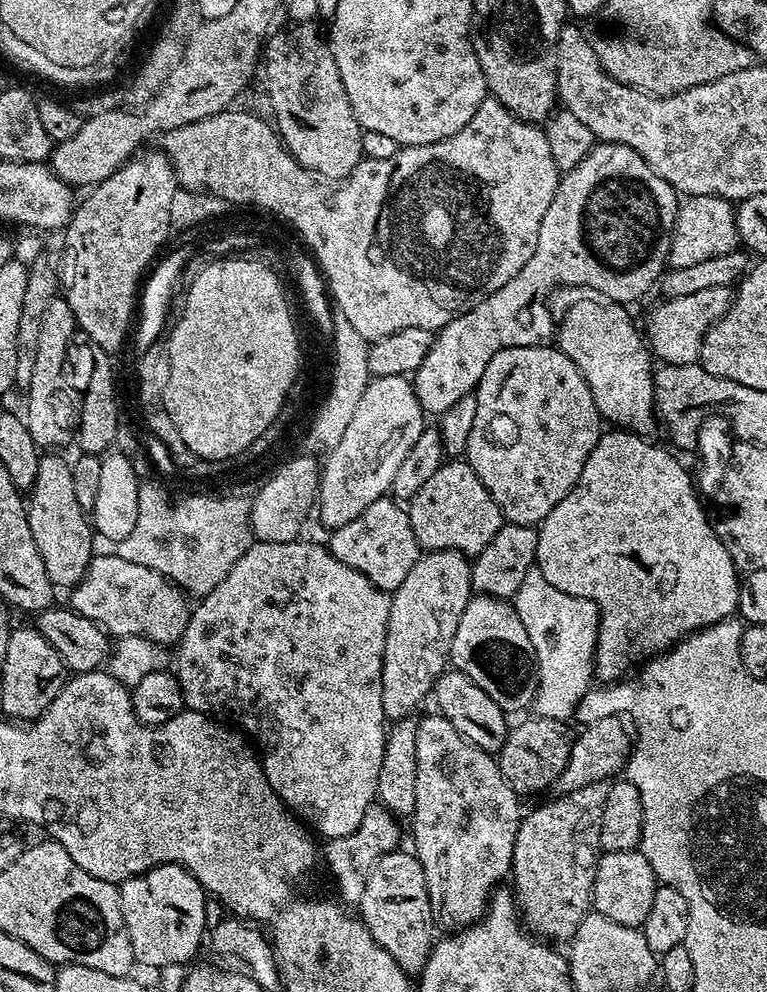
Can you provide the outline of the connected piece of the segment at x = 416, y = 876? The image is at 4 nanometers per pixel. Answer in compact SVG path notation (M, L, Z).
M404 851L386 854L370 870L370 878L366 878L366 890L362 890L358 905L358 916L370 930L374 942L378 942L378 946L382 946L382 950L386 950L404 972L419 974L432 953L438 925L432 919L426 874L420 859L411 851Z

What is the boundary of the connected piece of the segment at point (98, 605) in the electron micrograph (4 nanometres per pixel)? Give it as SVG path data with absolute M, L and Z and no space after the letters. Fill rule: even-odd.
M115 554L93 555L84 577L74 585L70 595L70 607L112 638L144 636L154 644L175 646L182 638L182 630L186 630L190 615L189 597L168 577L138 566L138 562L126 562L126 558Z

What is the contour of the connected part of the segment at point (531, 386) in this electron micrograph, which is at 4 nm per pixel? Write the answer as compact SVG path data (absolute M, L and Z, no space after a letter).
M535 344L504 348L494 354L474 395L478 414L474 414L474 430L470 430L468 439L468 465L478 474L507 523L539 526L550 510L570 494L582 474L582 466L586 466L586 458L590 458L590 450L600 441L602 417L594 406L590 386L586 386L586 378L582 378L578 366L559 347Z

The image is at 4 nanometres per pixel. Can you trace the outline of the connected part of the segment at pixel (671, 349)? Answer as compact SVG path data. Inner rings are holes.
M710 286L710 290L694 290L694 294L661 299L661 304L648 316L648 332L646 328L646 343L653 357L665 364L697 363L704 335L728 311L733 295L732 288Z

